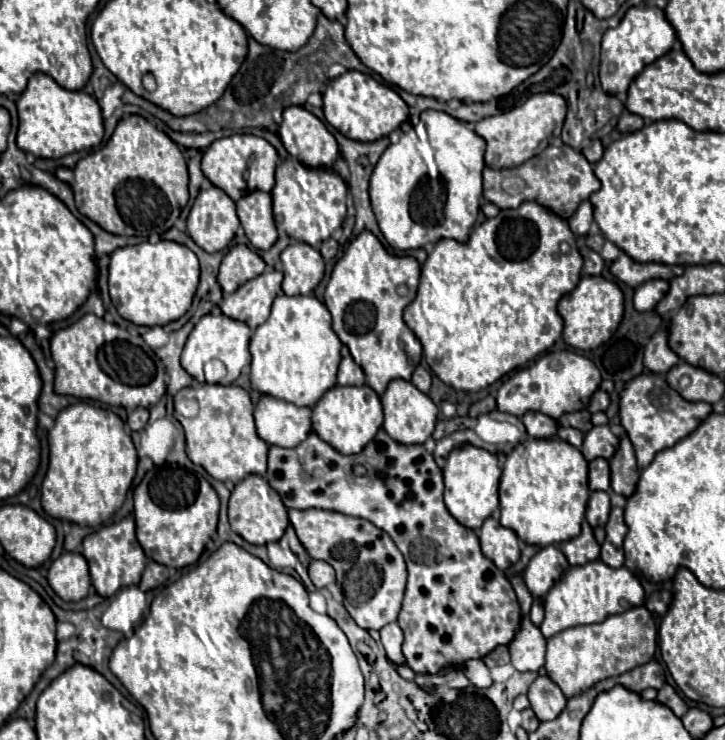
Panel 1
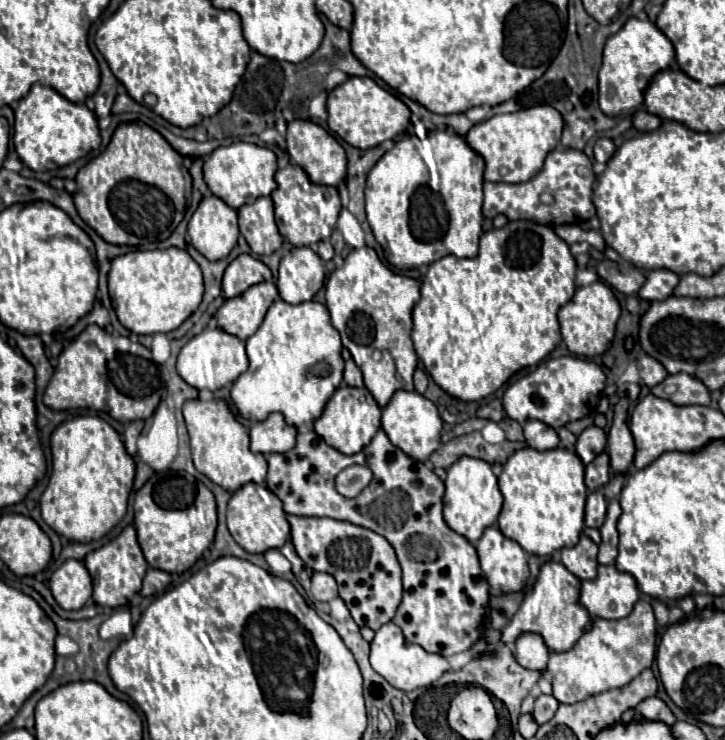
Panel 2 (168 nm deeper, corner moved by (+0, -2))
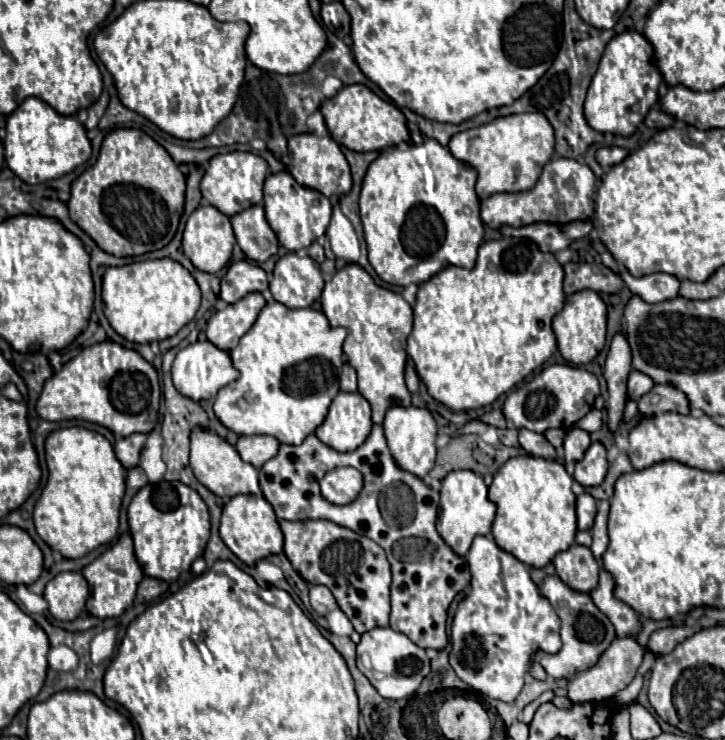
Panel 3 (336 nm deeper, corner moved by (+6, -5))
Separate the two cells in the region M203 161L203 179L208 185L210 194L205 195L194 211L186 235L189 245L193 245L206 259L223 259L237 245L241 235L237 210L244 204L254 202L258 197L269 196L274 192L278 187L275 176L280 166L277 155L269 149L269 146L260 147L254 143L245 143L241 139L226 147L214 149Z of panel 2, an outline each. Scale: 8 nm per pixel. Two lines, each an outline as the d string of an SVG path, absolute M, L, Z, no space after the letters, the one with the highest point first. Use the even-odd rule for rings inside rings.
M238 139L231 145L214 149L203 161L203 179L208 185L208 193L220 197L234 210L254 202L258 197L269 196L278 187L275 176L280 166L277 155L269 149L269 146L260 147Z
M213 194L205 195L199 204L187 227L189 245L208 260L223 259L241 235L237 210Z

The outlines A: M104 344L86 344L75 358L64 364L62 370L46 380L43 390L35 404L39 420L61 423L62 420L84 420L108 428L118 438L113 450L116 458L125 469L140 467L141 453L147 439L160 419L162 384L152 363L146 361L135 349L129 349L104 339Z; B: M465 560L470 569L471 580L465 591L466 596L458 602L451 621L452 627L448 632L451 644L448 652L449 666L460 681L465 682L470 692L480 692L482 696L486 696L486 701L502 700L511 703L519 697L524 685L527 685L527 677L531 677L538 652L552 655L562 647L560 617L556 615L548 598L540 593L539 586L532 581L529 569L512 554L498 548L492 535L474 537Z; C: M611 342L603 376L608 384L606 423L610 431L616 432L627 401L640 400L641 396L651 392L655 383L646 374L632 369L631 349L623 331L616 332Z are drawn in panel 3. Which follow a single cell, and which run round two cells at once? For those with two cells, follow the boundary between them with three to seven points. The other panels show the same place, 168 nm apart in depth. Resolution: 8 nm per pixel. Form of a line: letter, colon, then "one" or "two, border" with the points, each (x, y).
A: two, border (146, 435), (137, 432), (118, 438)
B: one
C: two, border (631, 368), (626, 378), (627, 400)

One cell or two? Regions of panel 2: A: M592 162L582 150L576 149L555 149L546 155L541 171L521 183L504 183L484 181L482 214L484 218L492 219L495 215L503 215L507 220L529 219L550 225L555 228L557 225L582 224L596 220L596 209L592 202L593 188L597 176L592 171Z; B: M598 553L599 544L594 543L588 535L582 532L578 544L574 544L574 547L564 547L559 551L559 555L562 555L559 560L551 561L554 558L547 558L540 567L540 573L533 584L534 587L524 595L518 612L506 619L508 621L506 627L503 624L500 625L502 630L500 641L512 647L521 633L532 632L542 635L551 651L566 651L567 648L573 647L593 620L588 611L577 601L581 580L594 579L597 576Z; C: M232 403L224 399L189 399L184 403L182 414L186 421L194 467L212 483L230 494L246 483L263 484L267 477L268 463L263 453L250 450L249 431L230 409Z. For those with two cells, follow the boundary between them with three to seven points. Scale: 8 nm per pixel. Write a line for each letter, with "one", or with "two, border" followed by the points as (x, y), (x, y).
A: one
B: two, border (559, 559), (569, 570), (580, 580)
C: one

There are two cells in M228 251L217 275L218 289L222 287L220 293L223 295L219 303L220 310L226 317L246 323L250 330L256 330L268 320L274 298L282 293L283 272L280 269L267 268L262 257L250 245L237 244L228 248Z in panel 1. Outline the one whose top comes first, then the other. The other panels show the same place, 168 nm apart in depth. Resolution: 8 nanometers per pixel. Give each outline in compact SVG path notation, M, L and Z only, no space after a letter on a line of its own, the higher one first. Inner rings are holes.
M237 244L228 248L228 251L222 259L217 275L218 289L222 287L222 295L234 293L238 287L267 269L262 257L250 245Z
M280 269L264 270L264 273L250 279L234 293L223 295L219 303L222 314L235 321L246 323L250 330L256 330L268 320L272 302L281 294L283 272Z

